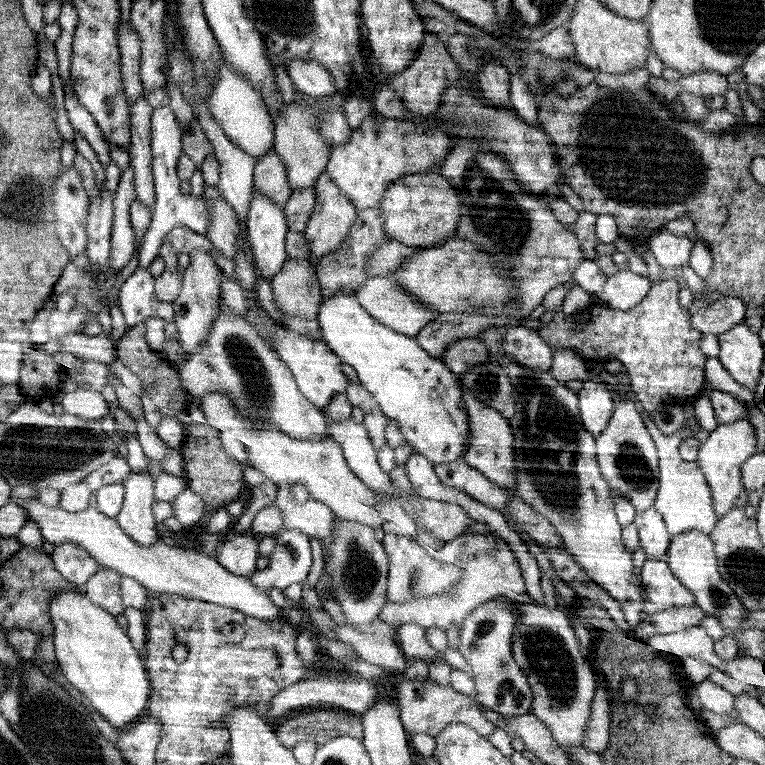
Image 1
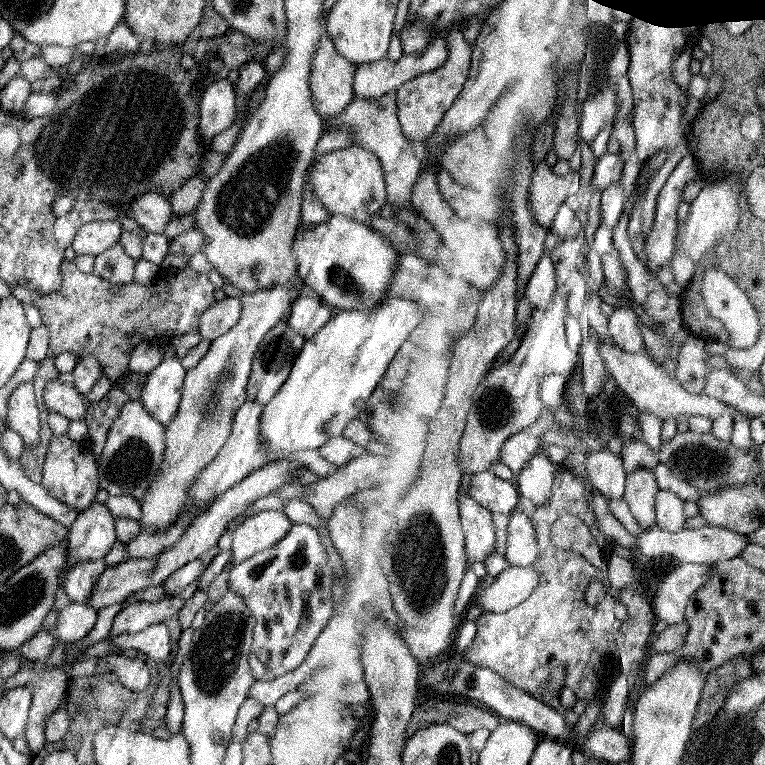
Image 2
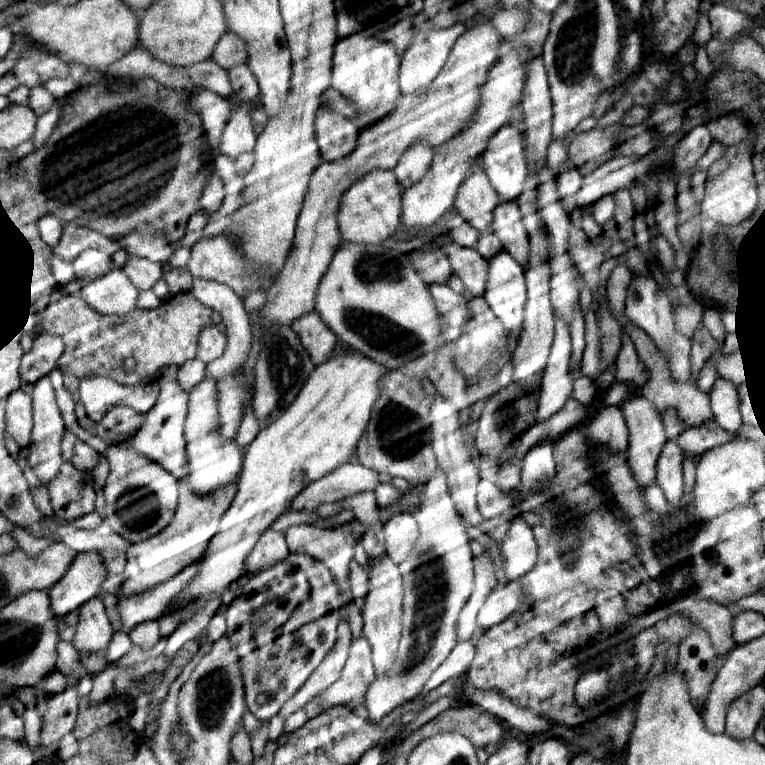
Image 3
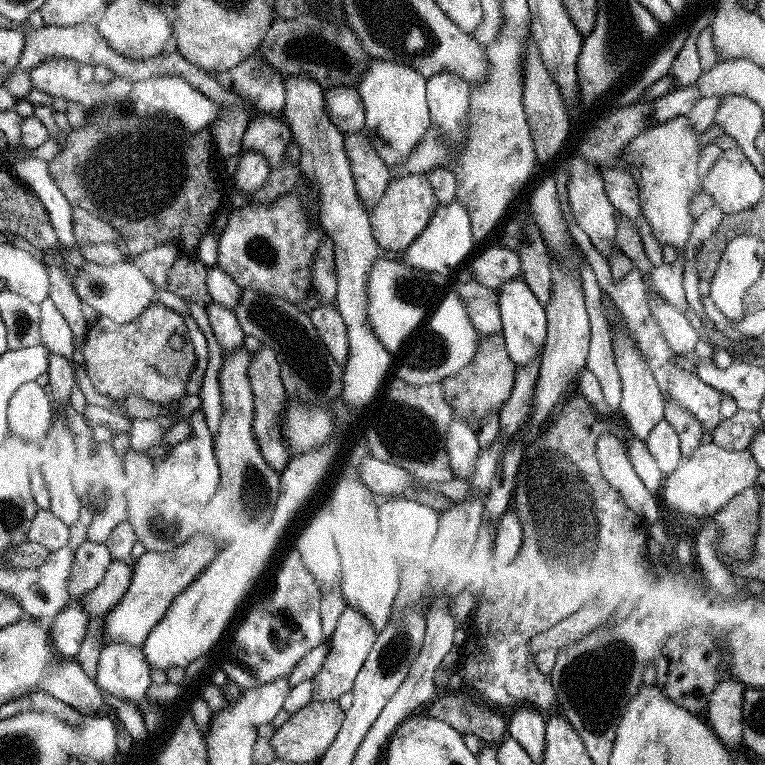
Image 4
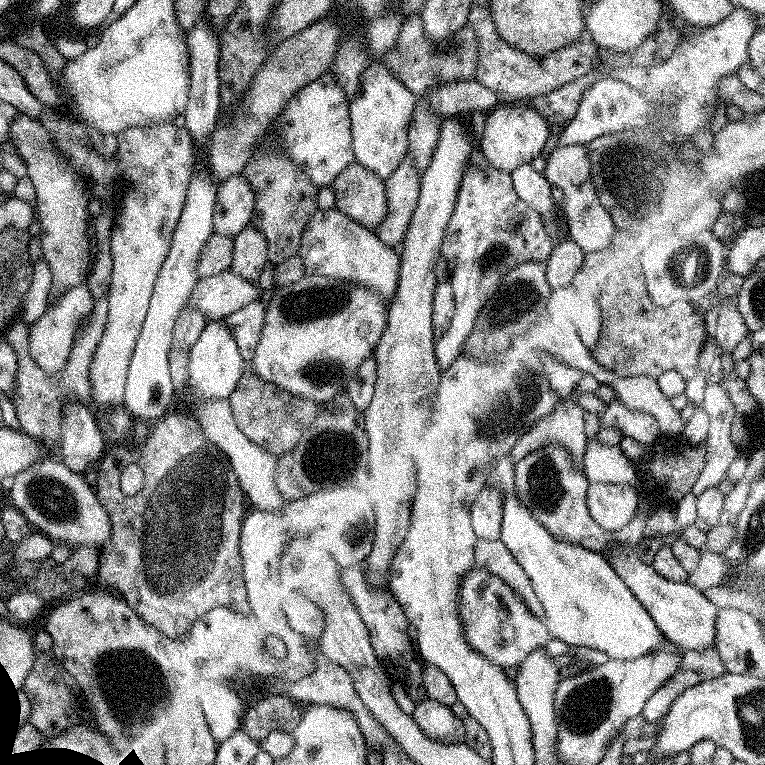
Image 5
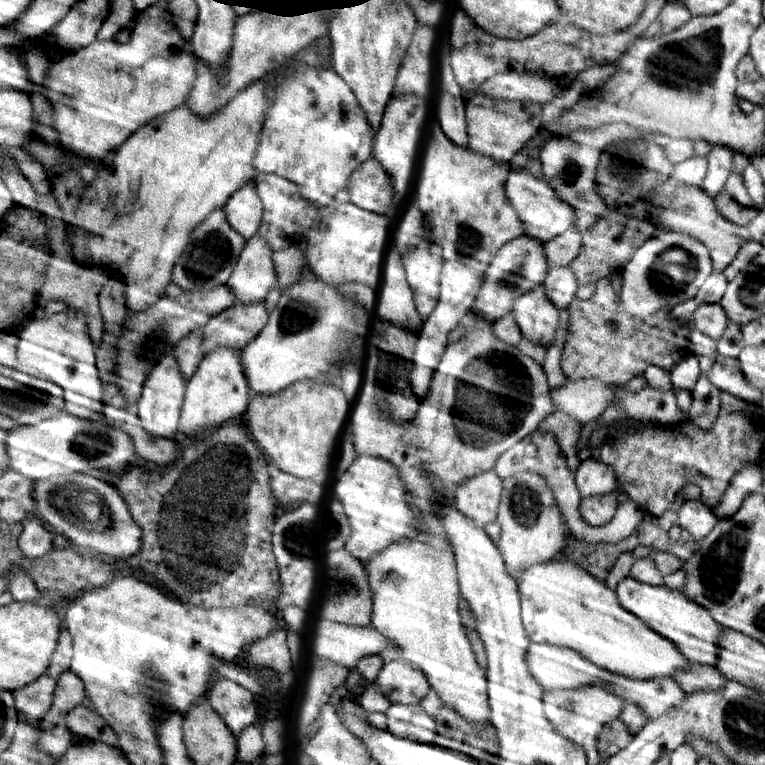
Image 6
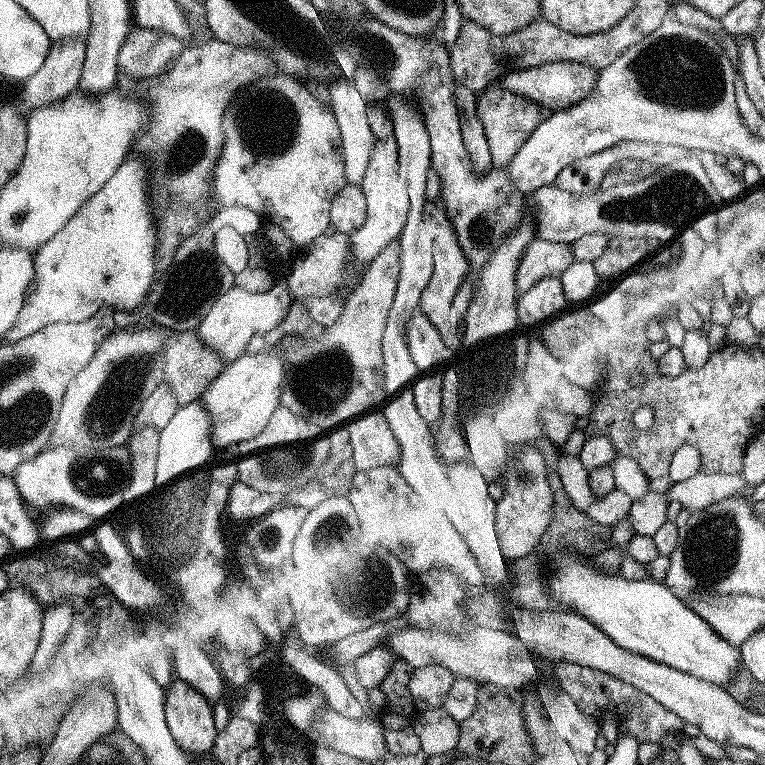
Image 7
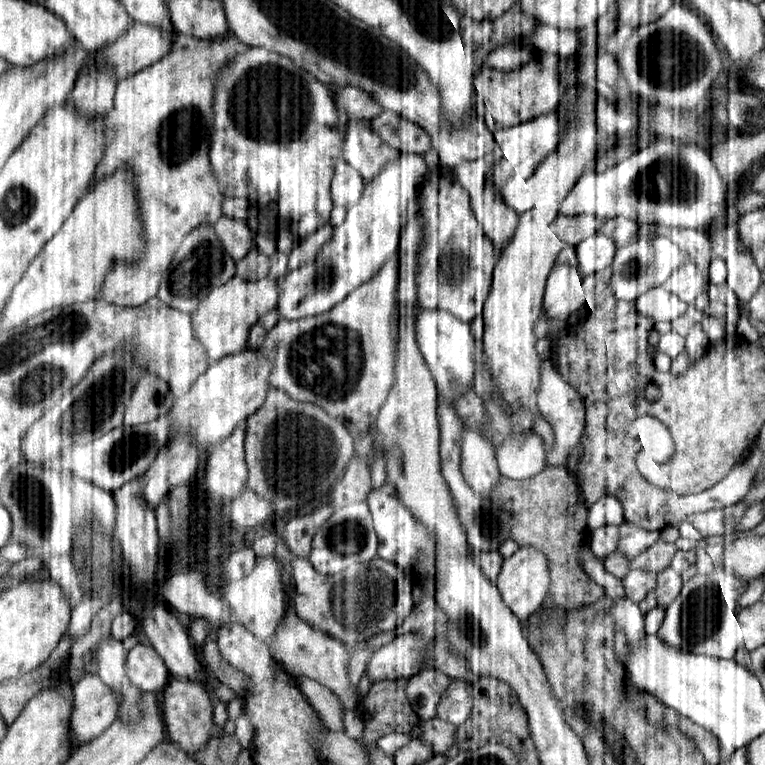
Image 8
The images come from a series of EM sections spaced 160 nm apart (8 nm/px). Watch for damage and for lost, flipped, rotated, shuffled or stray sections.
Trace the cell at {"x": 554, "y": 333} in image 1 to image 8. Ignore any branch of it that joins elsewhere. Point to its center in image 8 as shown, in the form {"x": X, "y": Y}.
{"x": 713, "y": 413}

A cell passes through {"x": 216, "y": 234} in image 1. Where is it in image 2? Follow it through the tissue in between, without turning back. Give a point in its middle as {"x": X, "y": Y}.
{"x": 546, "y": 191}

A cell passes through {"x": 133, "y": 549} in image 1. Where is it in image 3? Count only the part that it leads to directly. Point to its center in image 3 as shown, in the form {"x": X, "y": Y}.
{"x": 501, "y": 602}

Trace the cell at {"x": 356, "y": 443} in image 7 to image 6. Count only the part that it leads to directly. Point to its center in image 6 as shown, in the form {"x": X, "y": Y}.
{"x": 488, "y": 394}

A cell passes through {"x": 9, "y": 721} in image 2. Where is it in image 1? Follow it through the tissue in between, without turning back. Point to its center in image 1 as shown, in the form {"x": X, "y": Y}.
{"x": 758, "y": 718}

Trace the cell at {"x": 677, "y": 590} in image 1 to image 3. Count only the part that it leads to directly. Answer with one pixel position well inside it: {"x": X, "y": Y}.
{"x": 93, "y": 633}

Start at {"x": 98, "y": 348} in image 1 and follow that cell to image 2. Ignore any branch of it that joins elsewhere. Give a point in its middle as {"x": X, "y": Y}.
{"x": 690, "y": 362}

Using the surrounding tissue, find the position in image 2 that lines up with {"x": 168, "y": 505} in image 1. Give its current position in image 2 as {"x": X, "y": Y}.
{"x": 609, "y": 527}

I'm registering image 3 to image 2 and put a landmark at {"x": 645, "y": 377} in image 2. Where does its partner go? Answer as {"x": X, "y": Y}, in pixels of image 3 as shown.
{"x": 648, "y": 348}

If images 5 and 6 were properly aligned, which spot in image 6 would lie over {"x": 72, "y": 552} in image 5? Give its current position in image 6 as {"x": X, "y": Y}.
{"x": 92, "y": 547}

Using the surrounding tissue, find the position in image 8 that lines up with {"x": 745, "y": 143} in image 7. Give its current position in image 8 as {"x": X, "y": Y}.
{"x": 745, "y": 126}

